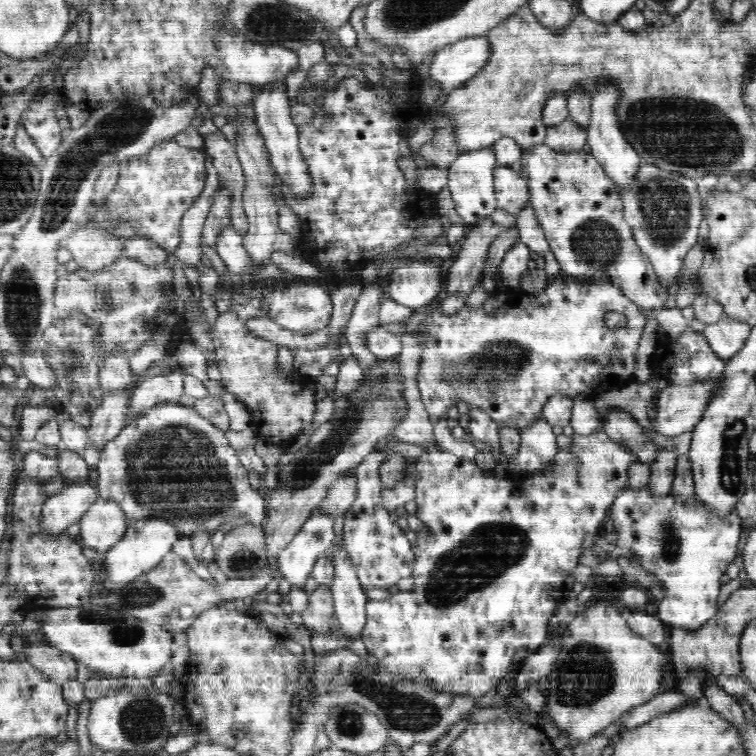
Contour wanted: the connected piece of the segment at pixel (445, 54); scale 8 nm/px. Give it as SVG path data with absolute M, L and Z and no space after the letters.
M486 35L468 37L437 50L431 60L429 73L442 88L444 95L464 86L474 78L490 58L490 41Z

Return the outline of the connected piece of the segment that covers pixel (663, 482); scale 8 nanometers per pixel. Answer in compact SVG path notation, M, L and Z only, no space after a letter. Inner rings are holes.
M660 449L655 456L651 468L648 488L650 493L658 497L672 493L674 476L676 472L676 462L678 454L667 449Z

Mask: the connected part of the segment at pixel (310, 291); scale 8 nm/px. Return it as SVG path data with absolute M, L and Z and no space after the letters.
M316 277L306 280L308 284L304 284L300 283L299 279L295 279L292 285L284 285L281 289L270 289L269 292L264 292L262 309L265 316L292 332L312 334L312 332L324 328L332 316L331 291L326 290L325 286L316 284L314 280Z

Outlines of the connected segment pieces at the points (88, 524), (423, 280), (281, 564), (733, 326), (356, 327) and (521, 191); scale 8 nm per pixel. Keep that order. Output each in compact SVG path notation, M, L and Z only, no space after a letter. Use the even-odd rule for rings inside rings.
M98 498L79 520L79 540L98 553L110 550L126 532L126 513L114 501Z
M414 260L408 266L394 269L386 295L402 306L420 309L440 296L443 280L439 261Z
M313 512L278 556L278 568L283 578L279 582L289 582L291 588L294 586L294 590L302 590L302 586L306 586L306 579L310 578L314 563L321 554L326 553L332 542L334 542L334 519L328 517L326 513Z
M728 316L717 323L707 324L703 335L710 348L724 360L731 359L744 345L749 337L751 326Z
M374 284L372 287L363 287L350 320L344 326L342 340L351 347L351 356L360 361L362 369L366 372L377 369L378 358L369 351L368 346L365 346L365 338L368 337L369 330L376 327L378 323L382 294L384 294L384 286Z
M498 165L494 170L493 184L499 209L517 215L525 208L529 201L529 191L517 167Z

